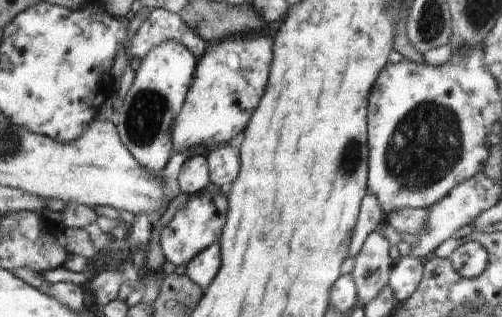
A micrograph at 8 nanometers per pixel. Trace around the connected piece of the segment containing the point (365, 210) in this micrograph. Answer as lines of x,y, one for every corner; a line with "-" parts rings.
367,193
361,201
360,211
351,233
350,243
347,249
347,258
356,256
361,250
366,236
371,231
380,228
385,221
381,207
378,205
375,196

